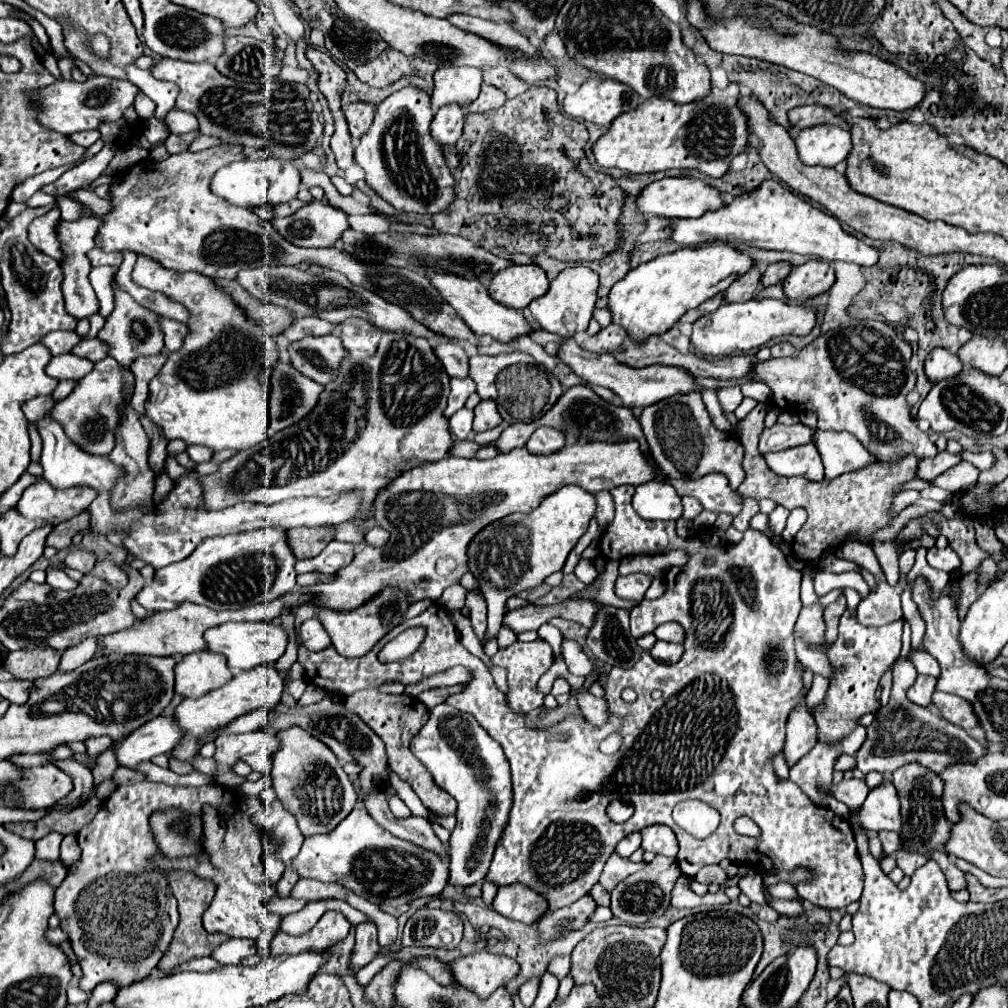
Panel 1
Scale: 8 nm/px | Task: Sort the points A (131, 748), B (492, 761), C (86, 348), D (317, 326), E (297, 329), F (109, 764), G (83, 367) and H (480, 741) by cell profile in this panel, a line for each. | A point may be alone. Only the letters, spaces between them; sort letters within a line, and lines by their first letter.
A
B H
C
D E
F
G

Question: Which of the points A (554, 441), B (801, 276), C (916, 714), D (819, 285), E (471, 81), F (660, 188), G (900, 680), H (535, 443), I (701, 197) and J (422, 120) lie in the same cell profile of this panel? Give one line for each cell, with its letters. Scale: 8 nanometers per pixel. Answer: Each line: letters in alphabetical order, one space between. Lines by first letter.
A H
B D
C G
E
F I
J

